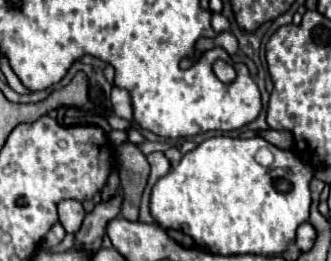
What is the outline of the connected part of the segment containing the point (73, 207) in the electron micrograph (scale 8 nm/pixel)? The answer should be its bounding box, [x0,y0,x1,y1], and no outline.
[58,199,86,233]

